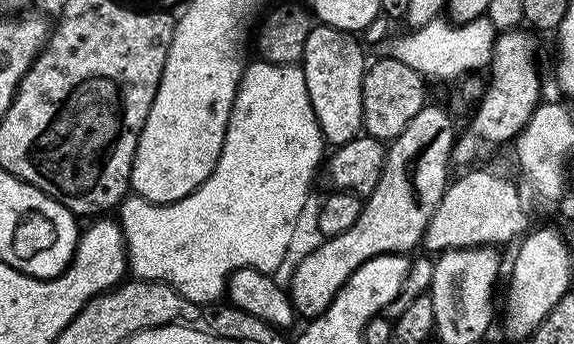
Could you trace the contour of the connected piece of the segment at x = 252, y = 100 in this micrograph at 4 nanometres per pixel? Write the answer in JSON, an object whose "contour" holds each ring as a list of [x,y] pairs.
{"contour":[[[262,59],[256,62],[248,64],[243,74],[243,84],[231,108],[223,154],[207,180],[180,201],[152,203],[131,195],[117,209],[121,237],[125,245],[127,241],[125,260],[130,272],[145,281],[165,281],[182,297],[196,303],[218,302],[224,296],[228,277],[237,269],[278,274],[291,249],[295,228],[311,193],[311,180],[325,150],[302,68],[298,64],[273,65]]]}

